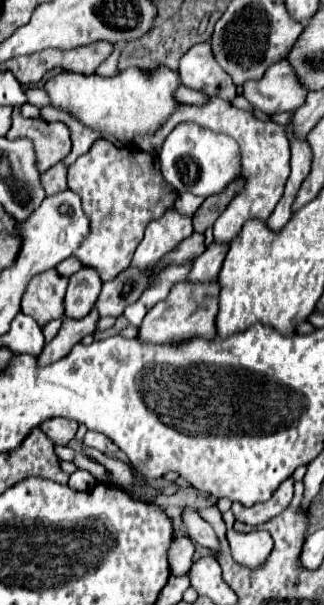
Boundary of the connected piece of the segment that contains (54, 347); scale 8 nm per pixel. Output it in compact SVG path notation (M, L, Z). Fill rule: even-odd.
M92 309L88 317L84 319L78 319L78 321L68 321L64 319L62 323L62 329L58 331L58 335L44 347L44 351L40 353L38 357L38 363L40 365L48 365L48 363L54 363L62 357L66 357L66 353L70 353L70 349L82 341L82 337L86 335L94 335L96 331L96 325L98 325L98 311Z

